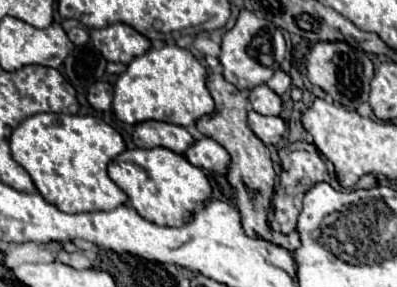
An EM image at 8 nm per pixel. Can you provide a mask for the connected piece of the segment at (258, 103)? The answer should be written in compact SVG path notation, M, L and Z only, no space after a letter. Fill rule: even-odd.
M267 85L255 87L249 93L249 101L251 107L261 115L273 115L273 117L281 115L281 97L275 91L271 91Z

